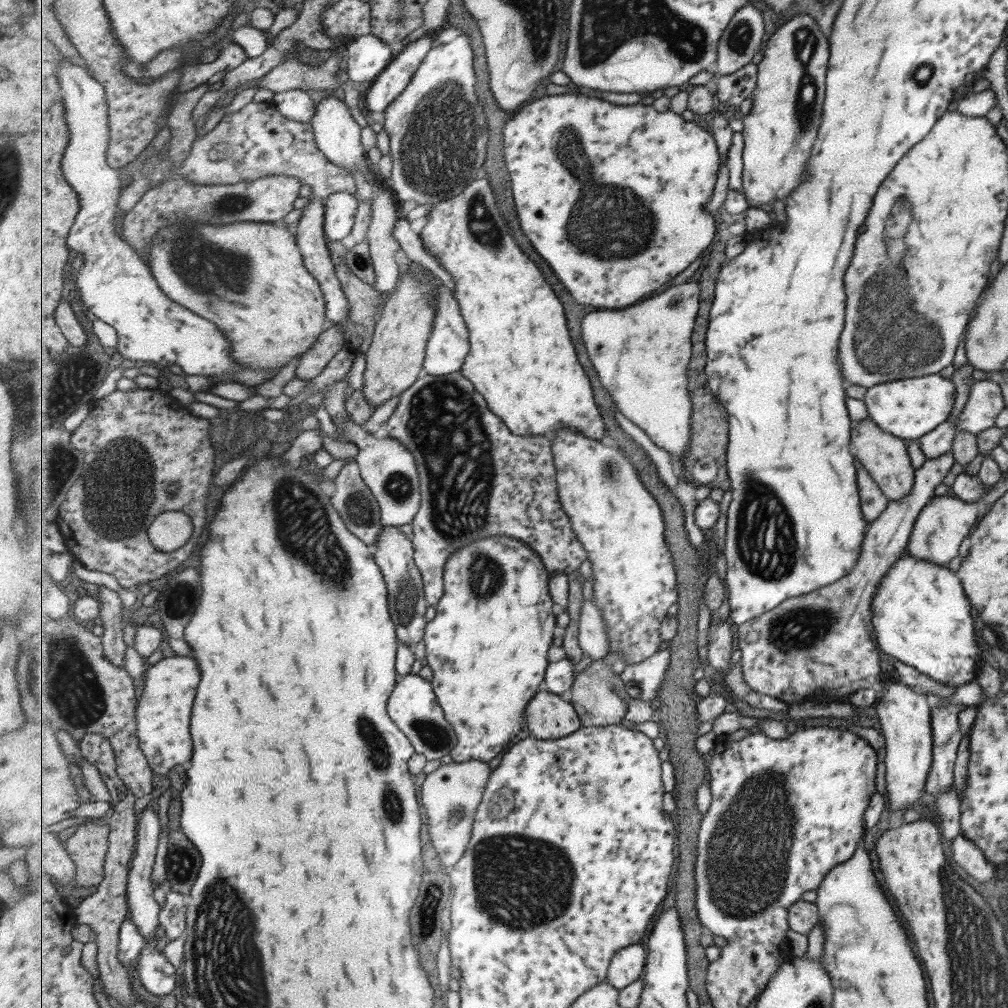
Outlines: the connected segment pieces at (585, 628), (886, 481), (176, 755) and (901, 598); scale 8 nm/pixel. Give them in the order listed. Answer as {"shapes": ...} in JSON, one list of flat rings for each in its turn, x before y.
{"shapes":[[[591,599,583,603,579,628,579,642,586,654,601,659,611,652,611,640,607,636,609,628,603,620,603,610,599,610,599,606]],[[869,416,853,424,855,428,851,430,851,446,855,449,855,458,859,459,861,467,871,475,871,479,879,485,881,492,890,501,905,498,911,490,914,476,914,469,907,456,906,440,883,432]],[[177,654,149,666,144,675,144,690,138,702,138,736,154,773,167,776,173,766,187,767,194,757,191,714,199,682,201,670,197,660]],[[906,550,883,574,871,598,871,625,877,646,920,674,955,689,976,680,982,656,969,612,969,601,954,572,911,558]]]}

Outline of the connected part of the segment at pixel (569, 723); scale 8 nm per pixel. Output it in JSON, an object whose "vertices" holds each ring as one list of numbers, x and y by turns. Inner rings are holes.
{"vertices":[[547,690,539,691,530,700,526,712,526,728,537,739,563,739,583,728,574,704]]}

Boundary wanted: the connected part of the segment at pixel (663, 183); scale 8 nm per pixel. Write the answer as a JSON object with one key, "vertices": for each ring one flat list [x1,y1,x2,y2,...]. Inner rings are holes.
{"vertices":[[575,93,540,94,511,115,504,130,504,152,520,228,537,252,551,262,577,302,605,308,638,304,639,298,657,292,685,272,711,246,718,235,718,222,715,214,707,212,707,204,713,198,722,157,711,133,671,109,659,112,653,104,639,102,617,105]]}

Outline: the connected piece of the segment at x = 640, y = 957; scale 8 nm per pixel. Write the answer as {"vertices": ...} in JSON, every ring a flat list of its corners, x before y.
{"vertices":[[640,943,619,950,612,958,607,981,614,988,623,992,629,985,642,977,647,964,647,957,648,954,641,948]]}

